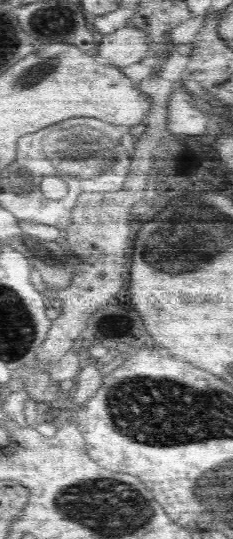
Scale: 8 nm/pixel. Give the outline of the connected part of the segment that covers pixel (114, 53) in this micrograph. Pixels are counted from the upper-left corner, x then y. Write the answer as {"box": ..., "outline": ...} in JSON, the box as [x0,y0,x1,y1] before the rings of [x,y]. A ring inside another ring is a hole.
{"box":[97,25,149,69],"outline":[[[125,25],[113,33],[103,34],[101,42],[98,43],[97,56],[121,69],[141,61],[148,55],[149,49],[148,35]]]}

